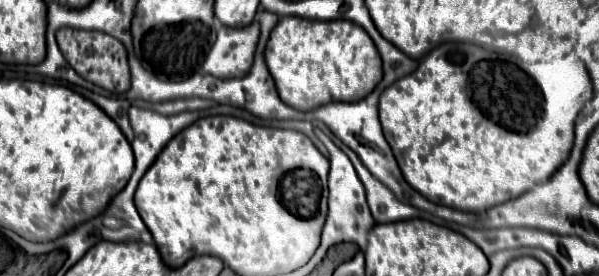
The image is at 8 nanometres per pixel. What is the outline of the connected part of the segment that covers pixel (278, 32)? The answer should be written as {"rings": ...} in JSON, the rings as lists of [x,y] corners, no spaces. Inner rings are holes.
{"rings":[[[285,16],[277,22],[265,48],[267,68],[277,84],[281,100],[301,112],[315,110],[329,102],[355,102],[373,92],[383,78],[381,58],[359,24],[349,20],[307,20]]]}

